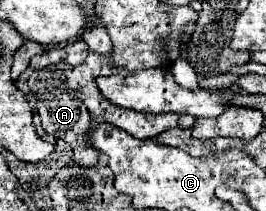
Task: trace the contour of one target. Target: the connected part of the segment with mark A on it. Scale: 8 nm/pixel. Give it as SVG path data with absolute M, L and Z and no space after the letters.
M43 68L43 70L33 70L29 80L27 80L27 86L29 90L33 92L33 98L35 98L35 108L37 108L37 114L41 116L41 126L47 134L53 134L61 140L65 140L71 148L73 148L73 158L79 166L95 166L97 164L97 158L99 154L89 148L87 144L79 144L77 138L81 134L85 134L91 126L91 116L89 116L89 110L85 108L85 104L77 98L77 94L69 88L67 80L65 80L65 74L63 70L59 68Z

